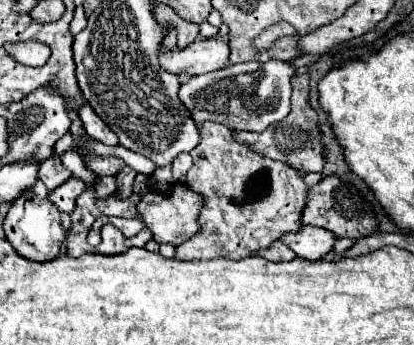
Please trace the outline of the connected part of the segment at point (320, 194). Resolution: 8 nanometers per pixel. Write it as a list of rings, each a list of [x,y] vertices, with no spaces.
[[[327,176],[313,188],[309,188],[307,204],[301,212],[301,224],[311,224],[333,232],[337,238],[365,238],[377,228],[377,220],[371,204],[359,194],[359,190],[351,182],[343,182],[337,176]]]

